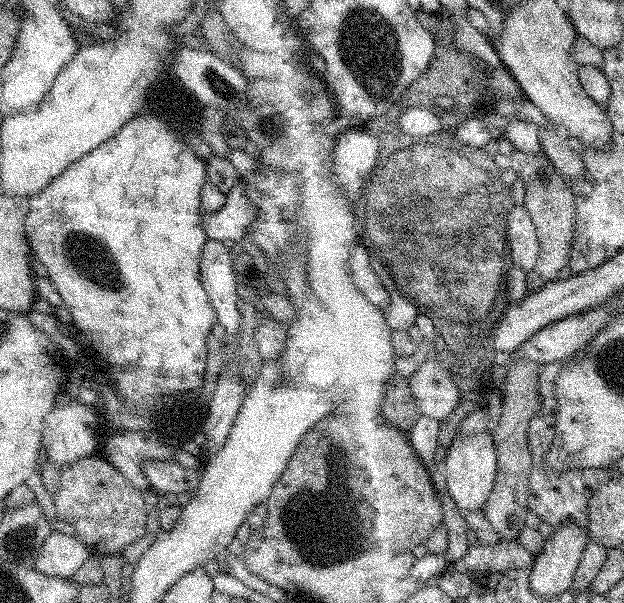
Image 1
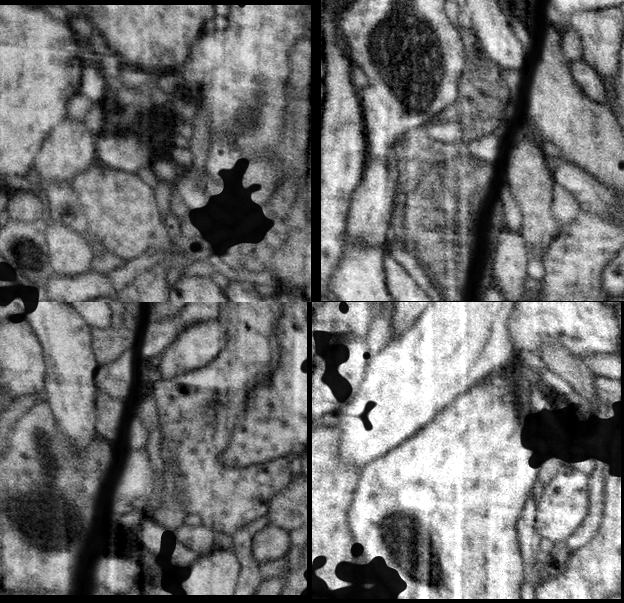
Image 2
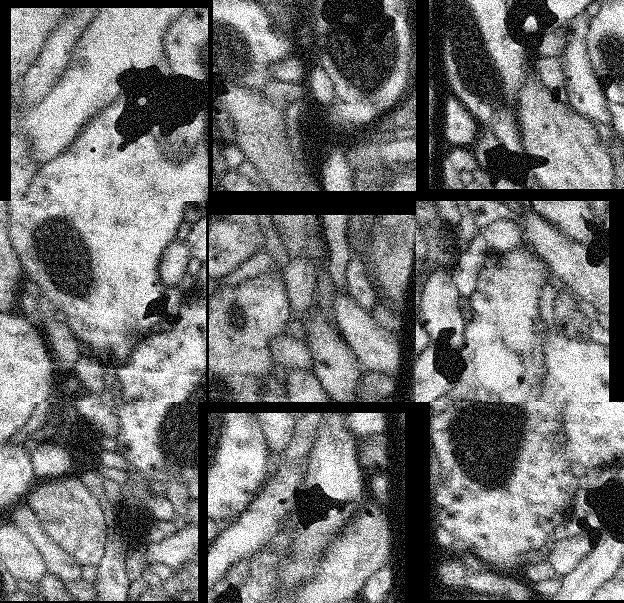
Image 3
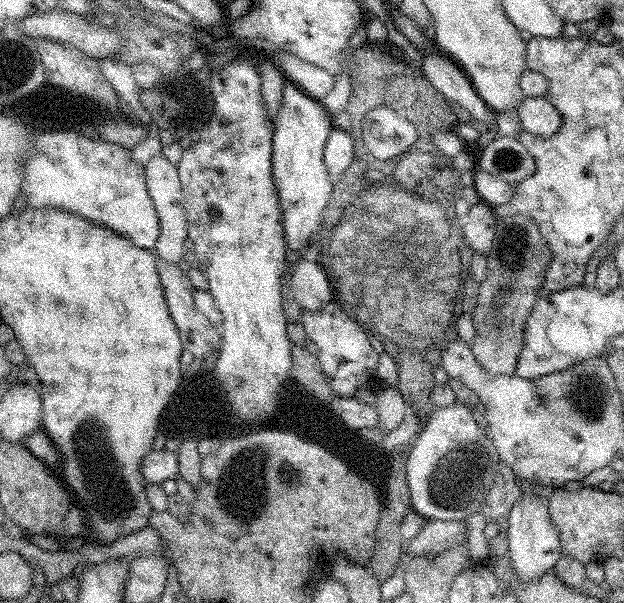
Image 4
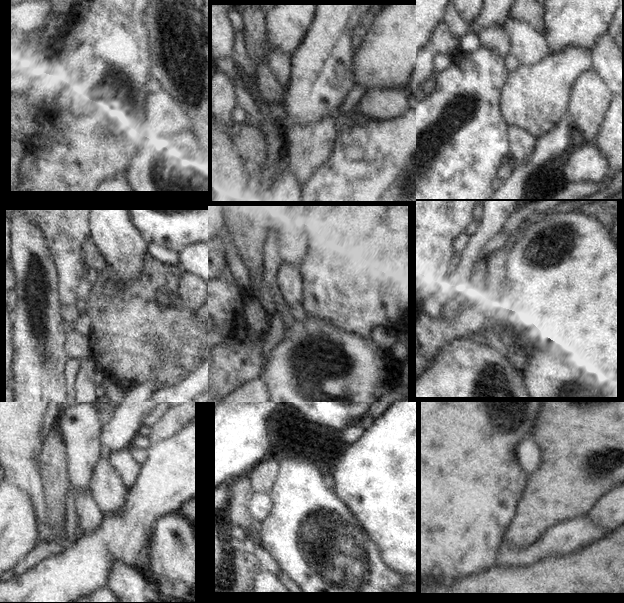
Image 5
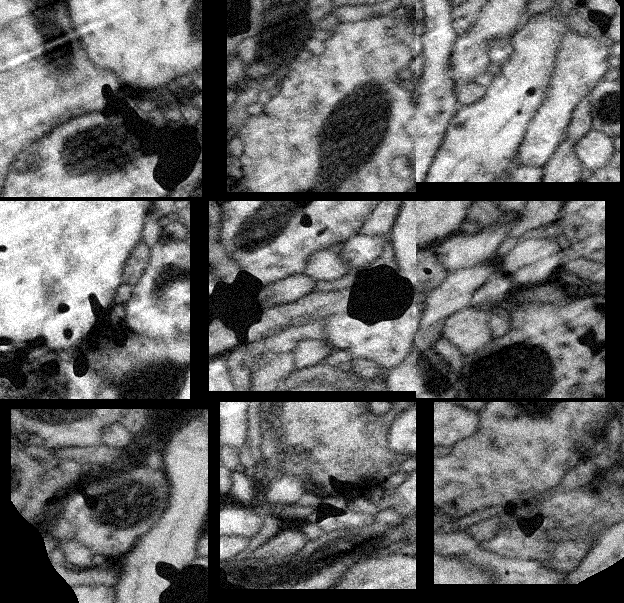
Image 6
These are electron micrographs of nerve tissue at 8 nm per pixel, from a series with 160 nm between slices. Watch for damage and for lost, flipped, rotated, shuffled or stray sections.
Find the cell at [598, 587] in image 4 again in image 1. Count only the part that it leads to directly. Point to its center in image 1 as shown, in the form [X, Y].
[616, 568]

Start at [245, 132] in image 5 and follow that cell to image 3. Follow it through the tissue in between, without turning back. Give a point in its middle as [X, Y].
[378, 456]

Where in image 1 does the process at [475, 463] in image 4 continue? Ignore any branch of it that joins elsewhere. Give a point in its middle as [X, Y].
[472, 465]

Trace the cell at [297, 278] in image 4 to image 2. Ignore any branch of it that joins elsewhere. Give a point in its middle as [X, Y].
[93, 307]

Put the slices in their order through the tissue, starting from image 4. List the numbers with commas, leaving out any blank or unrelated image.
4, 1, 2, 3, 6, 5

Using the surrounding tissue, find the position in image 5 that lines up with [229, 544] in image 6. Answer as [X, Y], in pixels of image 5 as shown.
[83, 478]

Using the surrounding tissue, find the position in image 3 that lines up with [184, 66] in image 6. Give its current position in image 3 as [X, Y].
[52, 367]

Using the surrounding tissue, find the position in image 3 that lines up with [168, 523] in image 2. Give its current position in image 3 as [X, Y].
[451, 546]

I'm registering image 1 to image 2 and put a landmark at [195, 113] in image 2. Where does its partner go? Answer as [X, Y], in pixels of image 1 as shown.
[187, 415]

